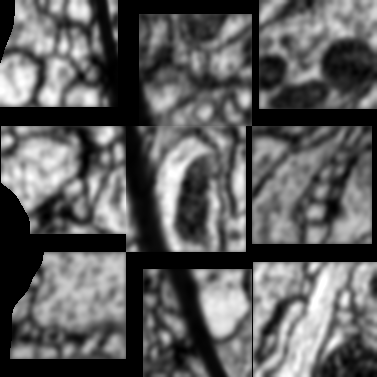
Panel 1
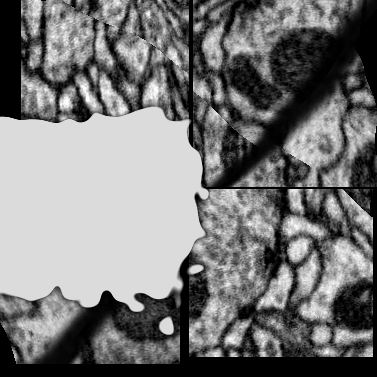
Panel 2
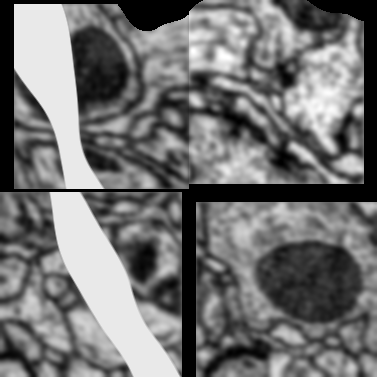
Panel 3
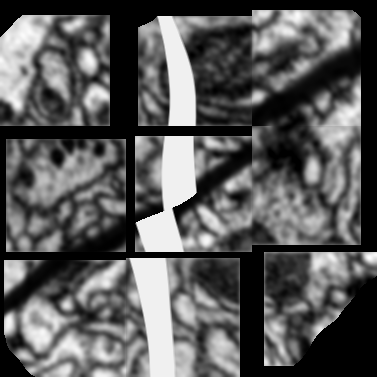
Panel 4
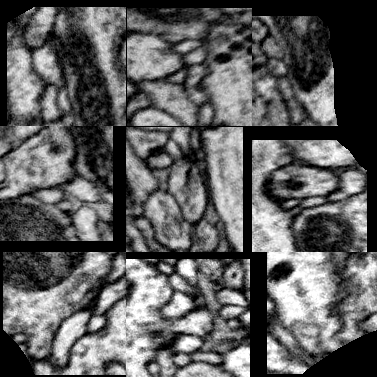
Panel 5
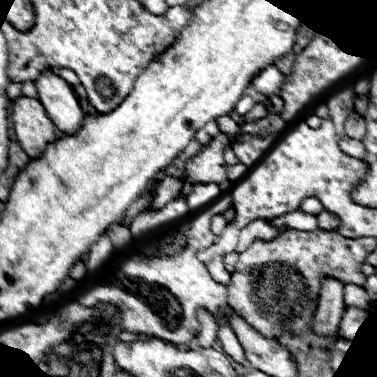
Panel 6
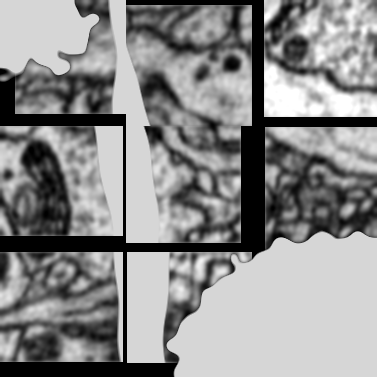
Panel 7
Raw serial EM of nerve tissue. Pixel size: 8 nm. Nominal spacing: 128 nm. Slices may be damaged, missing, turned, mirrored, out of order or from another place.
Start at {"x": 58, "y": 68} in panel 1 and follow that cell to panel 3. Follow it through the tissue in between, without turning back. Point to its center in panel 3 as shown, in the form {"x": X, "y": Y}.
{"x": 23, "y": 343}

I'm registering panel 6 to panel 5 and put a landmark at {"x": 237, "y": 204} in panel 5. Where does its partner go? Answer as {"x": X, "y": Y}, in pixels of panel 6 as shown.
{"x": 130, "y": 161}

